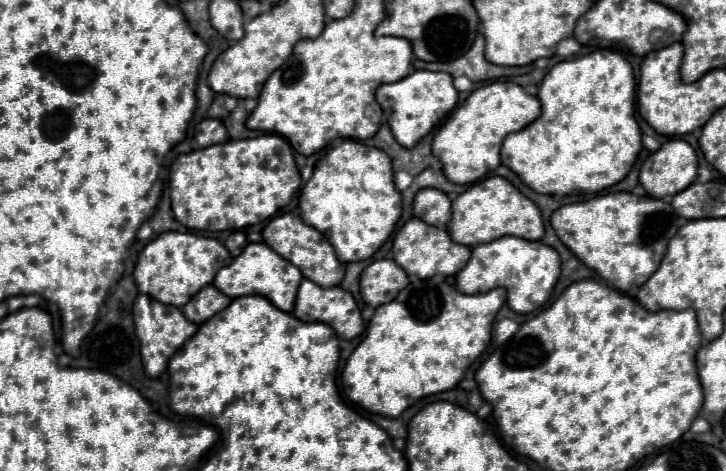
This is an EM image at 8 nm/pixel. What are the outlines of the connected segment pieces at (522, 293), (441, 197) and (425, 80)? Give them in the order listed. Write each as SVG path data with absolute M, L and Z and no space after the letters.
M503 236L489 244L479 244L467 266L457 274L457 288L465 294L481 294L493 288L507 288L507 304L519 314L531 314L545 306L561 272L561 258L557 250L543 242L531 242L515 236Z
M423 188L417 192L413 202L413 214L427 224L445 228L451 220L451 200L437 188Z
M417 70L399 82L381 84L377 90L377 102L381 104L383 114L389 120L393 136L405 148L413 148L423 136L438 127L447 114L455 109L457 100L459 94L453 86L453 76L449 76L447 72Z

